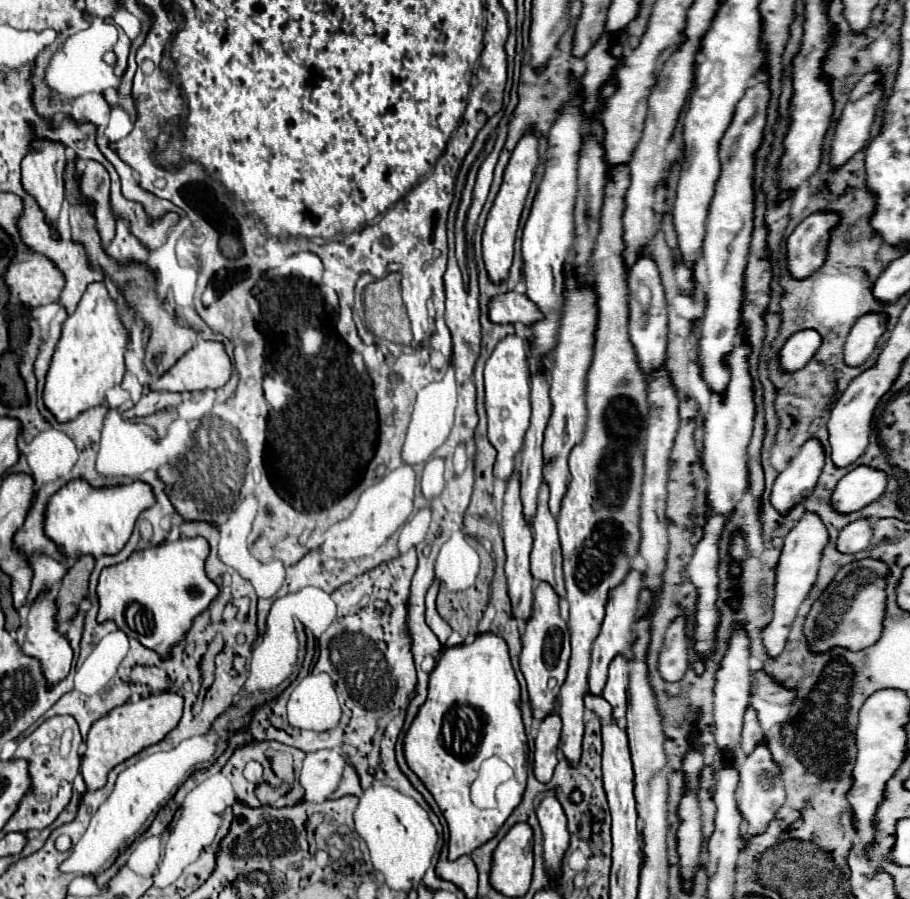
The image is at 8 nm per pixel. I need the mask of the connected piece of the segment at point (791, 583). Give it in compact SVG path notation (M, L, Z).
M806 511L804 517L796 523L796 527L786 535L784 539L784 547L782 547L782 555L780 561L776 565L776 597L774 597L774 617L772 623L762 631L762 643L768 649L768 653L772 657L776 657L786 643L790 625L798 613L800 603L806 599L808 591L812 589L816 575L818 575L818 567L822 561L822 551L828 545L830 535L826 531L826 525L822 523L822 519L812 513Z

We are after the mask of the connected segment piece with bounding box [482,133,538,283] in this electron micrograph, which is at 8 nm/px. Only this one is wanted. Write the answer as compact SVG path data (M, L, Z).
M528 133L520 139L516 149L512 151L512 157L510 157L506 171L504 171L504 181L502 181L500 193L496 195L496 201L488 213L484 235L482 235L484 263L486 263L486 269L488 269L492 283L500 283L500 281L504 281L504 277L508 277L508 269L512 265L512 255L514 255L516 229L520 223L520 213L524 209L524 199L528 195L536 165L538 165L538 139L532 133Z

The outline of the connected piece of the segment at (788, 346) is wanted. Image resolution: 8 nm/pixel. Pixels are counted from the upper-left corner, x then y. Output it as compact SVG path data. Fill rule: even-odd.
M802 329L794 333L780 351L780 363L784 371L802 369L814 357L820 345L822 345L822 337L814 329Z

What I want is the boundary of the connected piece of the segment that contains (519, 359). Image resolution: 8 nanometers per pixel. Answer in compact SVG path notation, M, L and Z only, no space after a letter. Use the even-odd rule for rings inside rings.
M506 335L490 355L484 367L486 385L486 415L488 415L488 439L498 451L494 475L508 479L516 467L516 455L522 449L524 433L530 425L530 363L528 345L518 335Z

